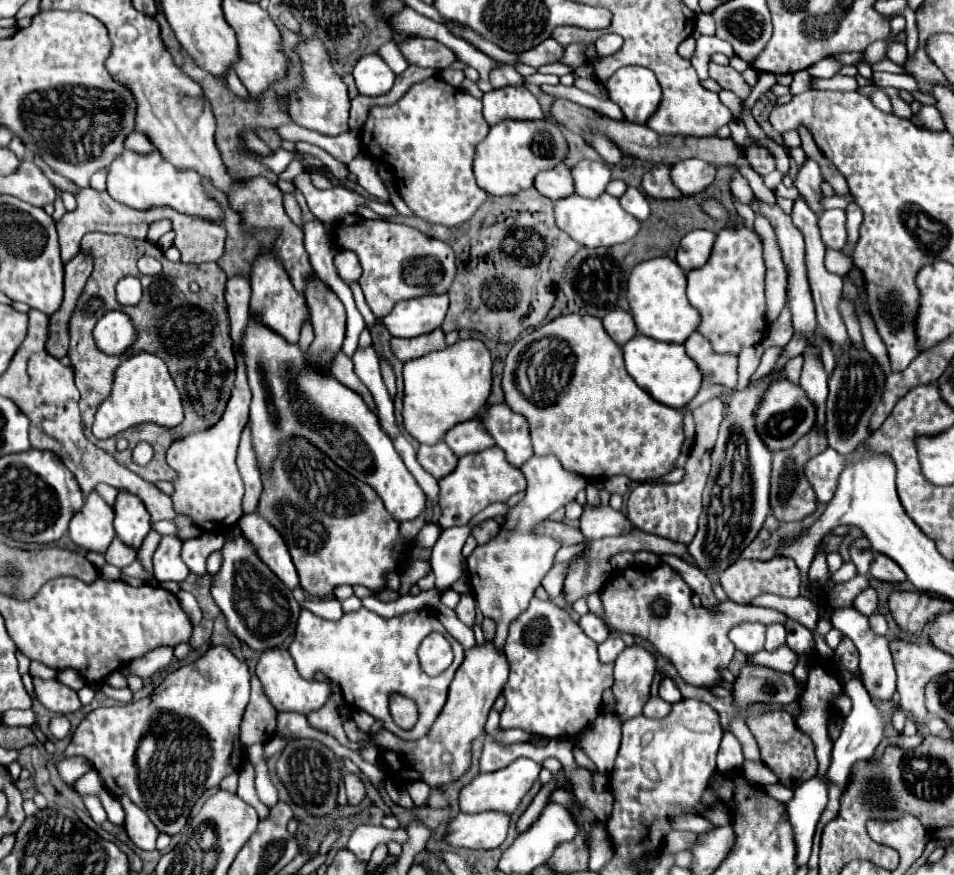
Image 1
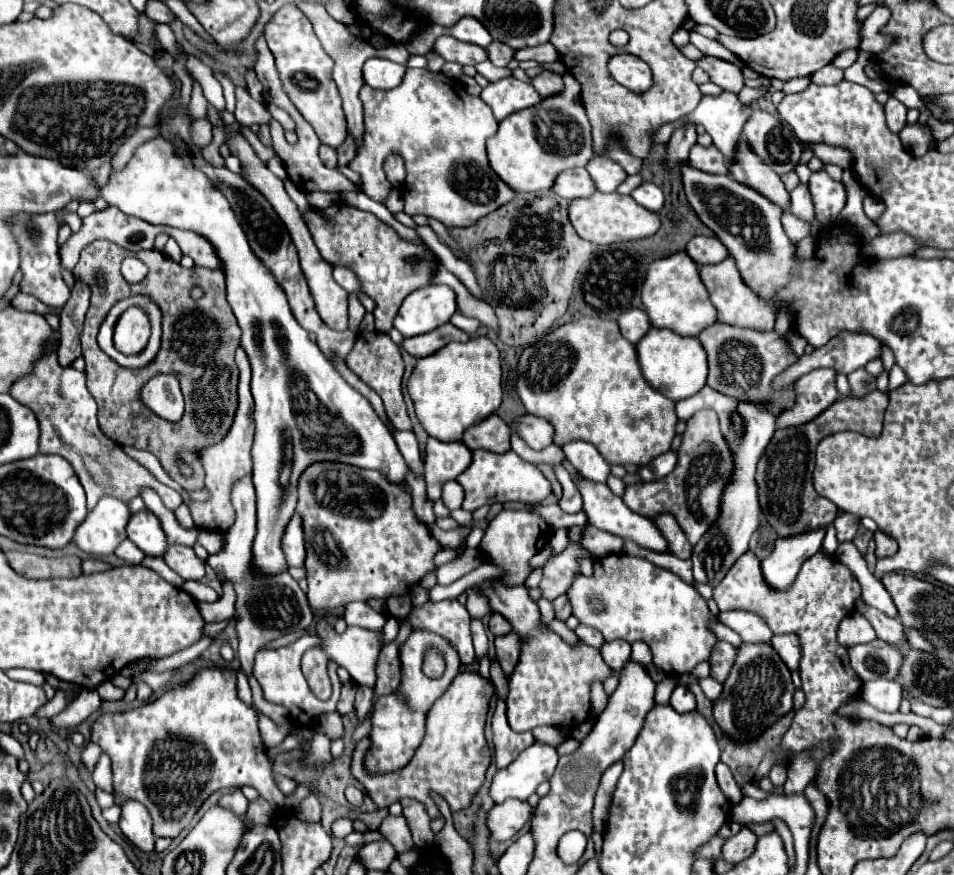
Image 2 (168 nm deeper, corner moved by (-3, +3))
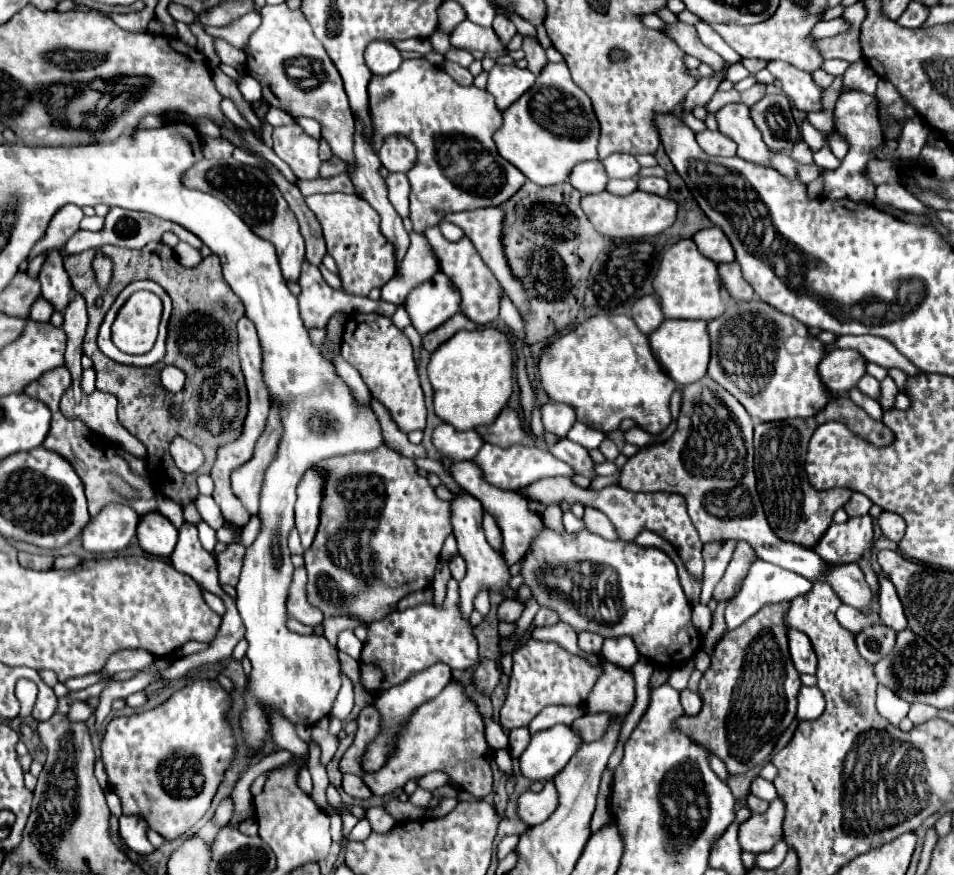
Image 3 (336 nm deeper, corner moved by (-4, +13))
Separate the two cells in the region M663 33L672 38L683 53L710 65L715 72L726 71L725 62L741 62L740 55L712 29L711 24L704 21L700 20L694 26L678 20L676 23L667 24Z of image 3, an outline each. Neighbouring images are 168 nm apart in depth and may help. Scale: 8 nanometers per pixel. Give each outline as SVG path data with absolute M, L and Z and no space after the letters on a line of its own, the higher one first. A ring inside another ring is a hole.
M678 20L676 23L667 24L663 33L672 38L683 53L692 55L704 64L710 65L715 72L726 71L725 60L700 42L694 25L688 25L688 23Z
M701 21L695 26L700 42L708 47L711 51L718 53L725 62L730 62L735 64L735 62L741 62L741 57L729 47L729 44L722 39L714 29L712 29L711 24Z

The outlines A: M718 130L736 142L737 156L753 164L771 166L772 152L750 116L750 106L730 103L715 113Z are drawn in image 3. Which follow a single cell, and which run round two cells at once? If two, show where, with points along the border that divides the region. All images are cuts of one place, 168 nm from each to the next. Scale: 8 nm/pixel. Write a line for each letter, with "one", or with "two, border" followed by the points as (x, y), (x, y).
A: one

